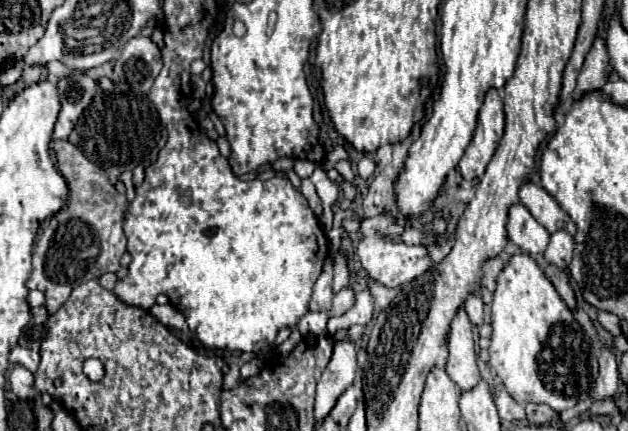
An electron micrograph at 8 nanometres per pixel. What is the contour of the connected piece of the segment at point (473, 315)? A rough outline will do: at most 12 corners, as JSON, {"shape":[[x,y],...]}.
{"shape":[[480,294],[468,296],[464,310],[474,326],[482,326]]}

